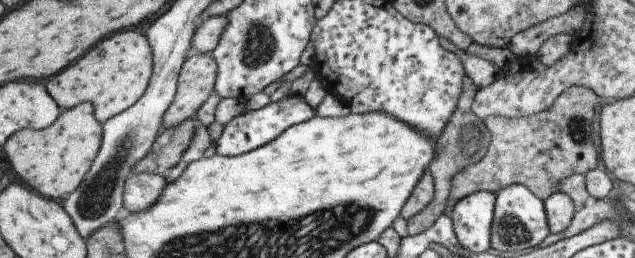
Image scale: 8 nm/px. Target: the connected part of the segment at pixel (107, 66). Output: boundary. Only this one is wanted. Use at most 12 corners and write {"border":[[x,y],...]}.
{"border":[[126,30],[54,74],[62,110],[89,102],[103,123],[146,90],[151,50]]}

